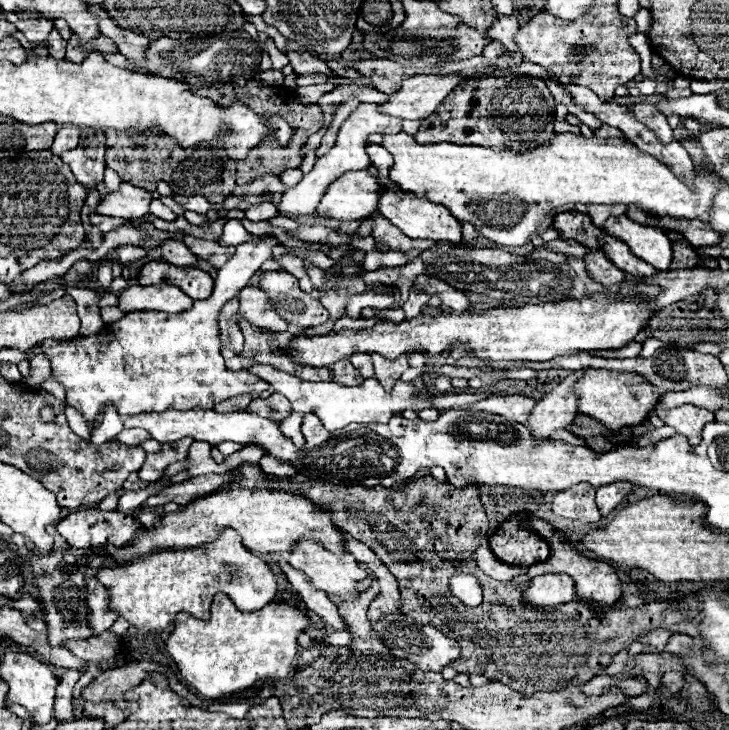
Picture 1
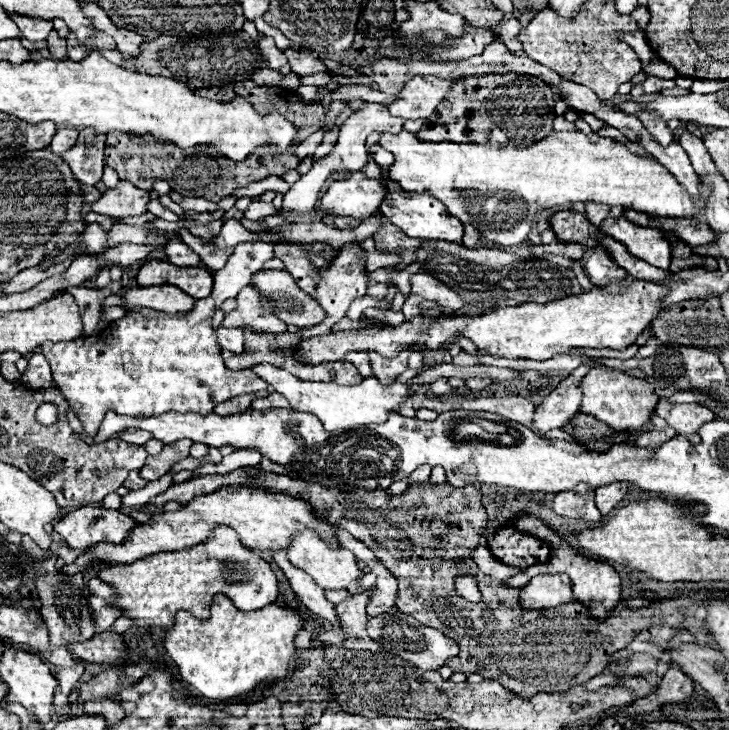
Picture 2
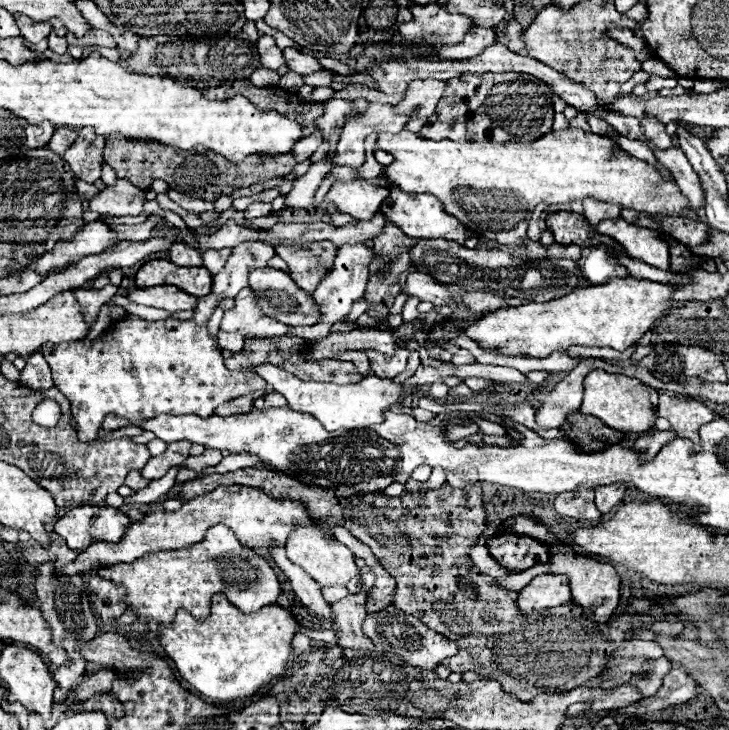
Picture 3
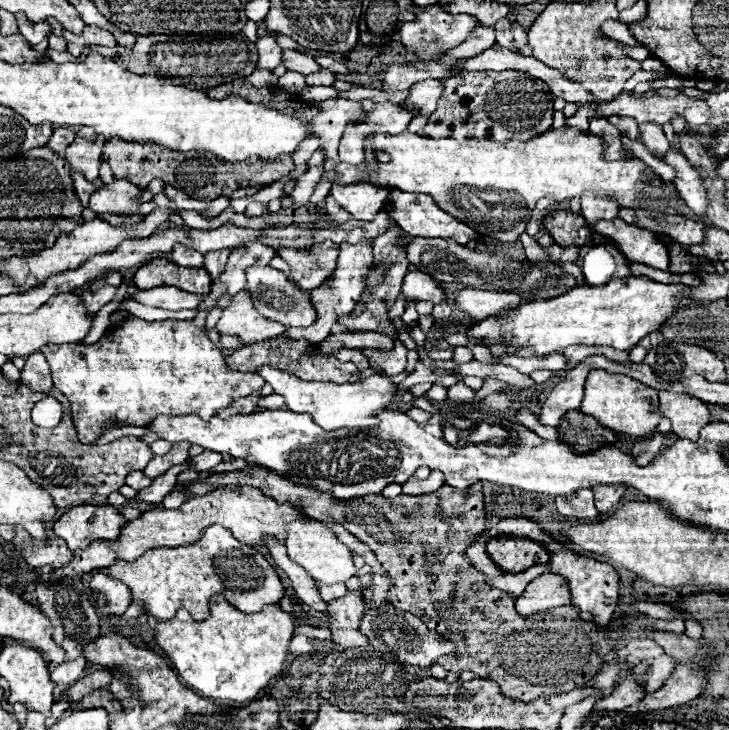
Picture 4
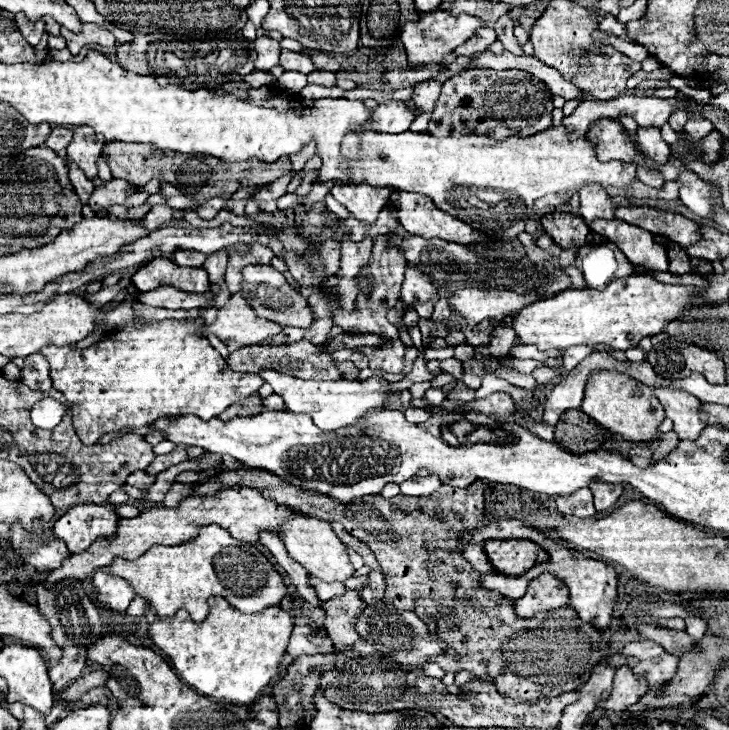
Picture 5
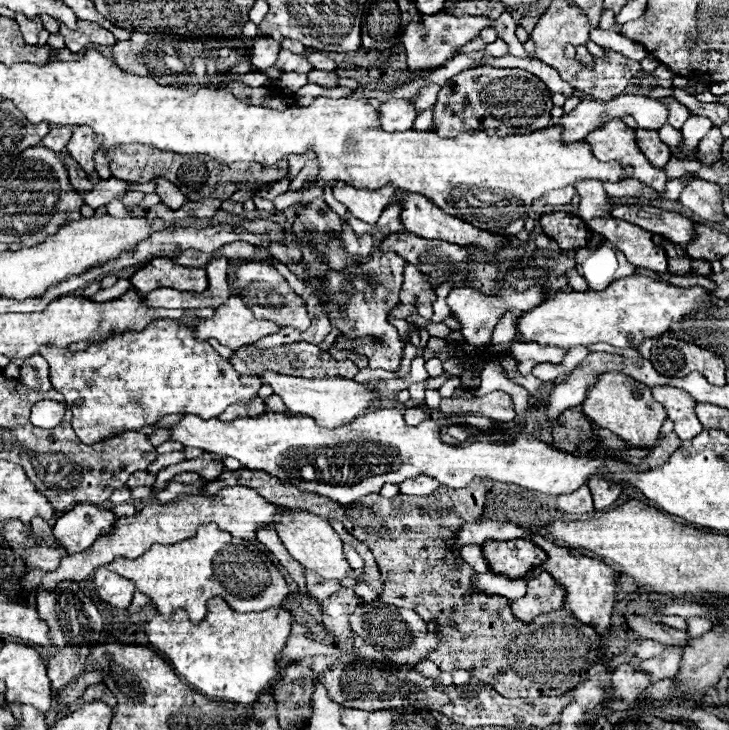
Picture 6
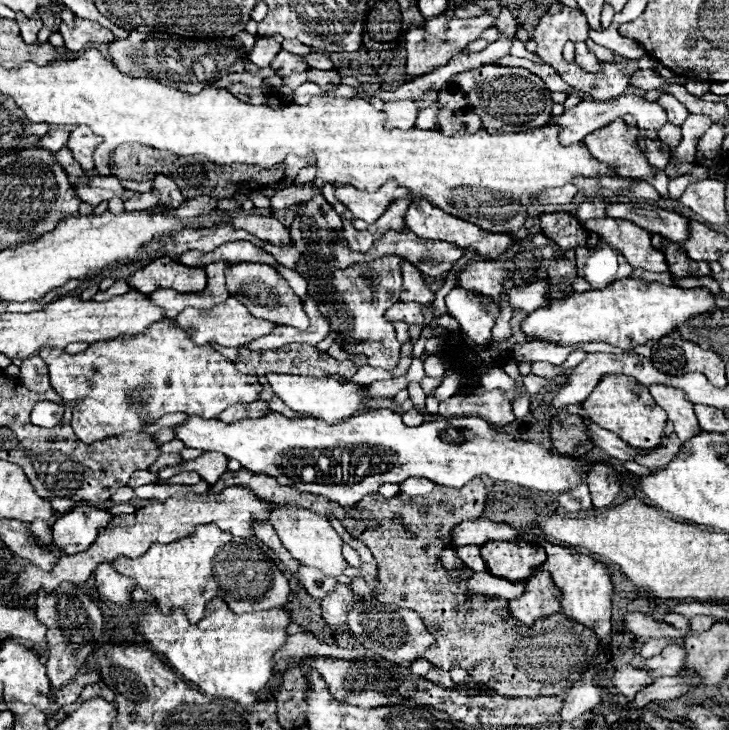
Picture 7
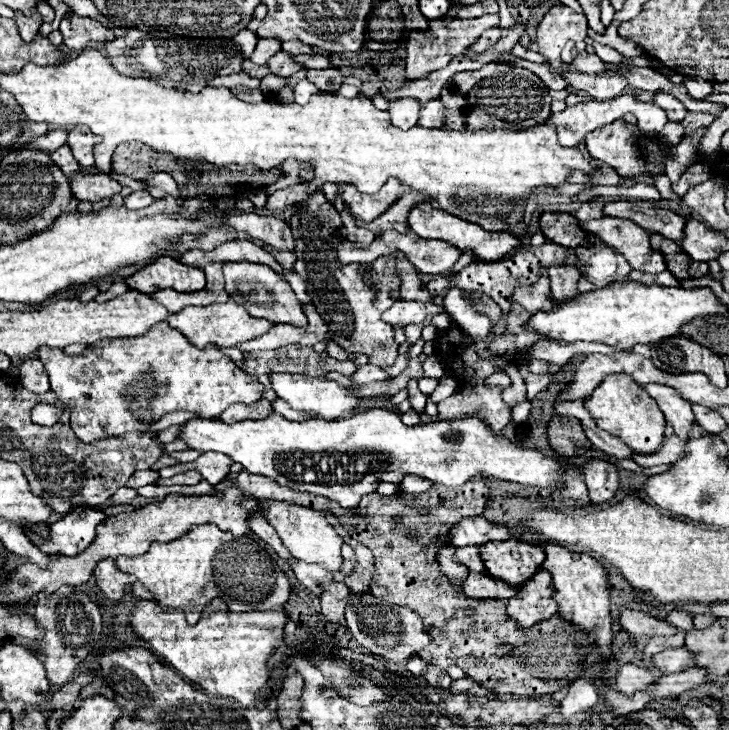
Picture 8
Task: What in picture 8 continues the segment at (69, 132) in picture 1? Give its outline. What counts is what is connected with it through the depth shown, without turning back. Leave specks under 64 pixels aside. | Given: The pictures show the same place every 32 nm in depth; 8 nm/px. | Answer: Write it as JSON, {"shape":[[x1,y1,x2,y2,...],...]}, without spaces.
{"shape":[[54,128,50,130,48,134,36,138,32,144,28,144,26,148,30,150,46,150,46,152,54,152,58,150,60,146,66,144,66,138,68,138,68,130,60,130,60,128]]}

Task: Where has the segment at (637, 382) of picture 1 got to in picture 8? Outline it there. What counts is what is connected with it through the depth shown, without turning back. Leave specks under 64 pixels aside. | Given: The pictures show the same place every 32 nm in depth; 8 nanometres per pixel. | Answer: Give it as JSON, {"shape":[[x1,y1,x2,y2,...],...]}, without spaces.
{"shape":[[612,374,604,378,604,382,586,398,584,406,596,420,598,428,618,436,636,454,652,454,664,440,664,412,656,406,656,402,652,402,644,386,632,382,632,378,628,378,626,374]]}

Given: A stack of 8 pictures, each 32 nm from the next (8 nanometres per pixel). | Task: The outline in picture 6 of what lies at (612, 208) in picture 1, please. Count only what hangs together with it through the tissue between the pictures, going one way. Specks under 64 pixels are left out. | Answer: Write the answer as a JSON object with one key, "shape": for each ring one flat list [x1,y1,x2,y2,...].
{"shape":[[580,182,578,216,588,222,592,218,610,218,612,202,608,200,600,182]]}

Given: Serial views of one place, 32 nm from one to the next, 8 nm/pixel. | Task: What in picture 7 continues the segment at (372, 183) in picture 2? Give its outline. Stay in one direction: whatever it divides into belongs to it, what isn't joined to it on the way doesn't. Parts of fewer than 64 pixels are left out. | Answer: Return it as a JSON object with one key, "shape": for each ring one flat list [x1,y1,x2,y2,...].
{"shape":[[390,180,378,192,364,192,364,190,356,190,352,186,340,186,340,188,336,188,334,194,354,214,354,218,374,224,380,218,380,214,394,200,406,198,410,192,406,188,400,188,394,180]]}

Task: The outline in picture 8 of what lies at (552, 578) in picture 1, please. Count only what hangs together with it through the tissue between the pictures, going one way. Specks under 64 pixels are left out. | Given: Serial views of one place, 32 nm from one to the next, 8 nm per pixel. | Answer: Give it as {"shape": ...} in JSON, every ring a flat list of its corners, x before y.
{"shape":[[544,570,536,572,528,582,524,582,522,592,508,600,508,616,522,628,530,628,536,622,546,620,558,612,558,604,552,596,552,576]]}

